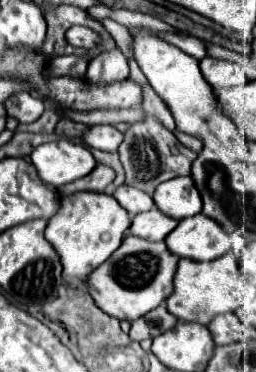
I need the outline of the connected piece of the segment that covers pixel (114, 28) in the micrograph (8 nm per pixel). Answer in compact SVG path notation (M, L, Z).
M105 18L102 20L102 24L115 40L117 46L123 52L123 54L126 57L133 56L131 50L132 38L129 29L110 18Z

